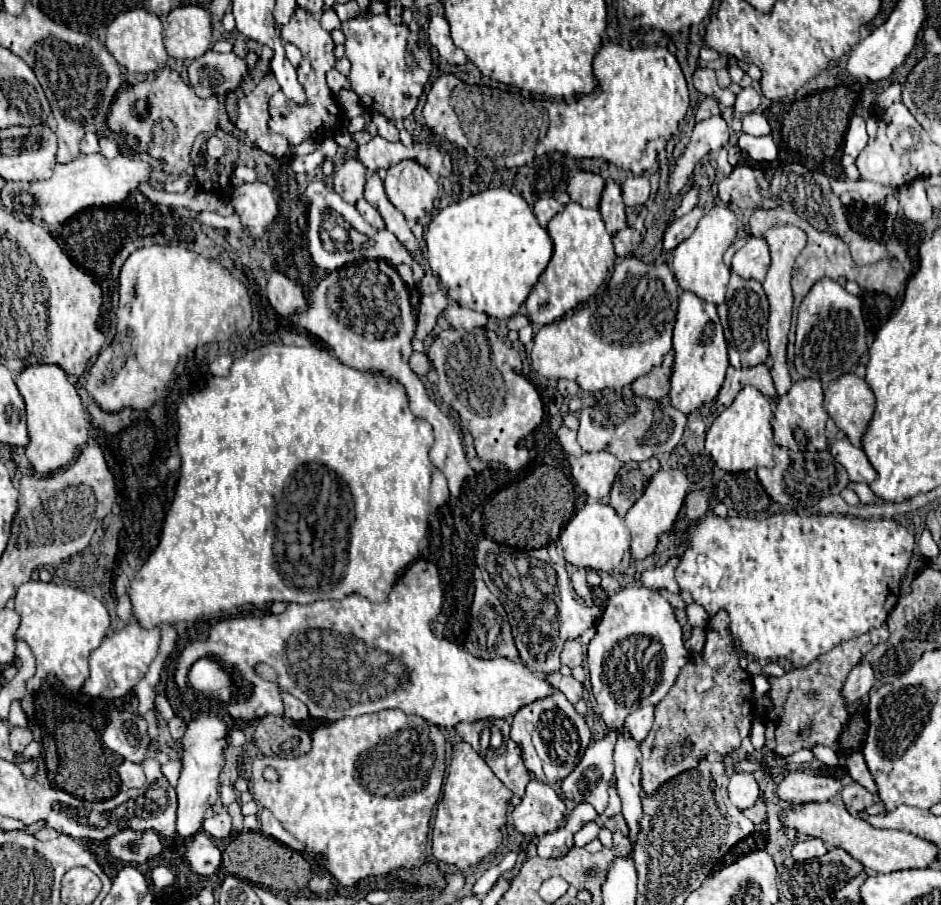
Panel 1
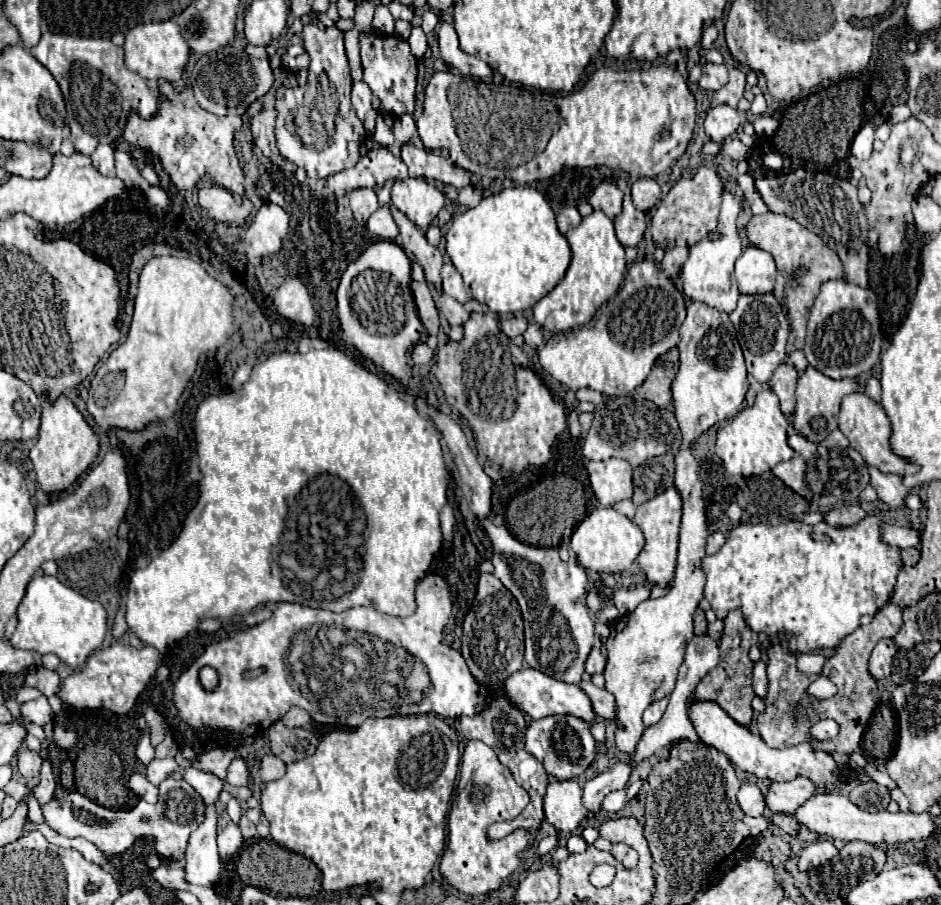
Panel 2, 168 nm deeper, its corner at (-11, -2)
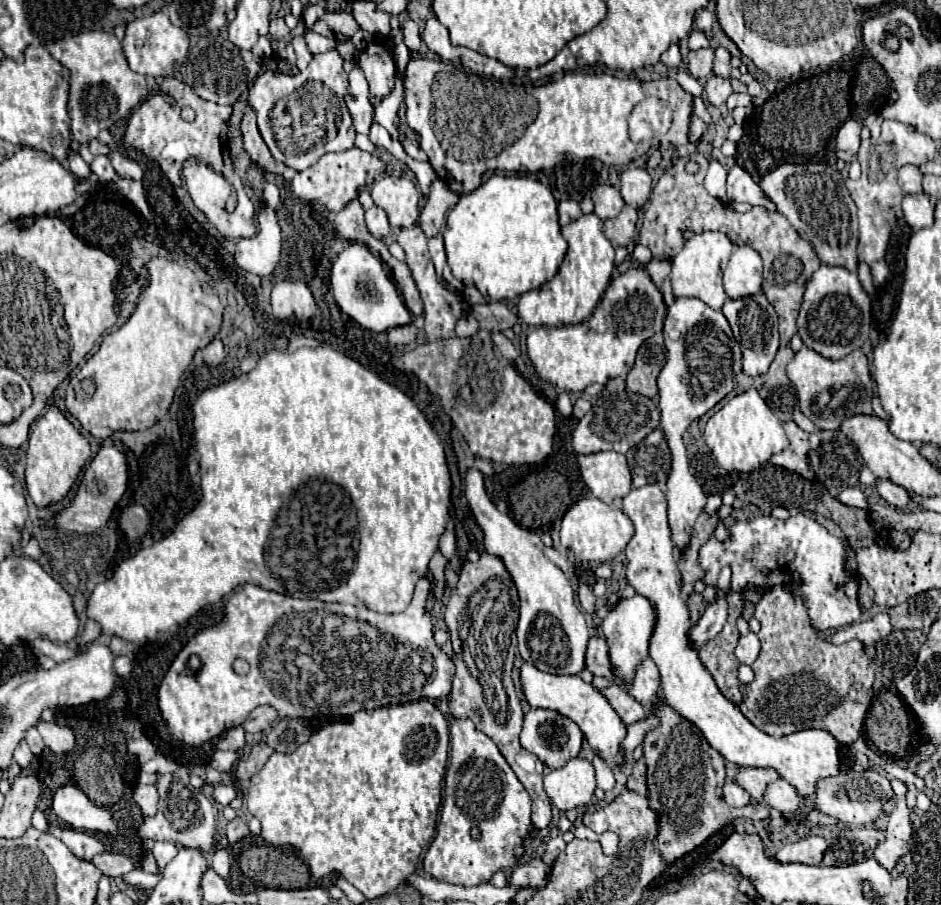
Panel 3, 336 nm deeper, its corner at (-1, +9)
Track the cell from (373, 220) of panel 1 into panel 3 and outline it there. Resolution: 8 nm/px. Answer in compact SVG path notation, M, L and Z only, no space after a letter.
M372 206L368 212L366 212L366 228L370 230L370 234L378 240L386 238L390 234L390 224L386 220L386 214L378 208L378 206Z

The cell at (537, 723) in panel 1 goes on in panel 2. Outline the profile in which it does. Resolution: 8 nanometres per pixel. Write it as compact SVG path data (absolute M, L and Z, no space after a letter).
M548 715L536 719L526 729L526 751L534 755L548 775L568 781L582 775L596 757L596 741L590 733L590 725L576 715Z

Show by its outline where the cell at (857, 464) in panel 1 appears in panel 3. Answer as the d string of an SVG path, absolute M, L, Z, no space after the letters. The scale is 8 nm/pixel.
M876 480L876 488L880 492L880 496L888 502L888 504L894 504L896 508L906 508L908 502L910 502L910 496L904 488L892 484L890 480Z

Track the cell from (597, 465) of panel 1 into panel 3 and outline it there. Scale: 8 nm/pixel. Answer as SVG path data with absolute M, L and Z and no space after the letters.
M596 452L590 456L578 456L580 474L588 490L606 504L614 498L624 498L632 490L632 476L624 454Z

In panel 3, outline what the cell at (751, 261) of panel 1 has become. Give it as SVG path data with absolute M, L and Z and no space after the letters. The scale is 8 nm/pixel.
M736 246L724 270L724 292L728 298L746 298L762 288L762 260L750 246Z

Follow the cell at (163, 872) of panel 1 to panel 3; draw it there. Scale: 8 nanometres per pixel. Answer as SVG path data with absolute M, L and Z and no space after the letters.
M114 852L98 854L94 858L94 866L98 866L100 872L110 878L116 878L116 876L122 876L122 874L134 870L134 864L130 858L126 858L124 854L114 854Z

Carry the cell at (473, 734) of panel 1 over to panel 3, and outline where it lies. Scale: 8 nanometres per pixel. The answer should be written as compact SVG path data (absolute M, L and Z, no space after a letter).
M482 554L476 564L464 562L458 584L444 608L444 622L452 638L456 672L452 676L450 714L454 718L470 718L476 728L490 736L518 780L532 798L532 822L538 830L546 828L552 818L552 802L544 792L544 764L520 746L522 706L512 684L512 662L516 654L516 624L518 624L518 592L510 572L498 556Z

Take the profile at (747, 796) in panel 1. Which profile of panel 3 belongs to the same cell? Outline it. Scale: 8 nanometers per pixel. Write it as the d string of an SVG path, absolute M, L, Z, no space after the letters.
M728 780L724 784L724 800L728 806L738 808L738 806L746 806L750 802L750 794L744 788L740 788L738 784L734 784L732 780Z

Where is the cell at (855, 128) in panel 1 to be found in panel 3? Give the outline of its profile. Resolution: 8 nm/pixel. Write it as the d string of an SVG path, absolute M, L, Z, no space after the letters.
M852 118L846 120L836 134L836 148L846 150L850 154L856 154L860 148L860 130L862 130L860 122L856 122Z

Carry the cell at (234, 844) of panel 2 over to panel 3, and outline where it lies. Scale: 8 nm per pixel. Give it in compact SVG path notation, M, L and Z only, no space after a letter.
M222 836L220 838L222 840L222 844L220 844L220 850L214 854L214 858L212 858L212 870L222 878L222 880L230 880L230 876L228 876L228 872L230 872L230 858L228 858L228 852L226 852L226 838Z

